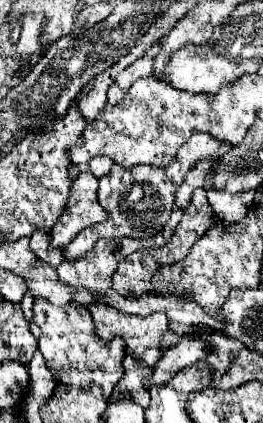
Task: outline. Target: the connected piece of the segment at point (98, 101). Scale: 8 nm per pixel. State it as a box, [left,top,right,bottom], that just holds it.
[78,49,134,121]

